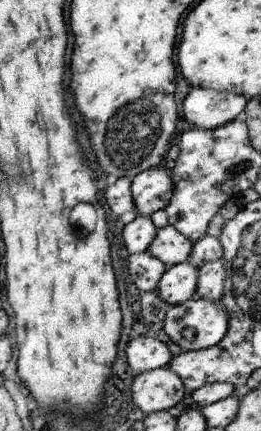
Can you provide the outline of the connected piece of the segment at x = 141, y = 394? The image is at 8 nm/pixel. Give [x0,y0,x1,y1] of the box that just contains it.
[132,366,184,414]

